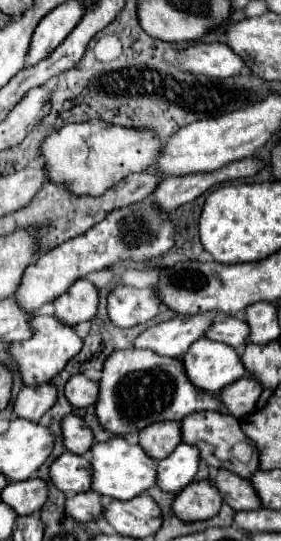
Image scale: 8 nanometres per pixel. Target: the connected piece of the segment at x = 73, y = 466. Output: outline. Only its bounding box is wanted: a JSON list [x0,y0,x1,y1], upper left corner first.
[50,453,90,495]

